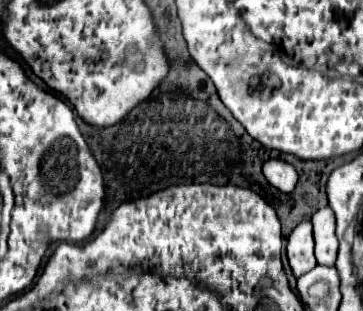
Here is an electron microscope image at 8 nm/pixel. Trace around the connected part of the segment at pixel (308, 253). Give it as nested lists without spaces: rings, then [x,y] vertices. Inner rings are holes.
[[[302,222],[292,230],[292,234],[288,236],[288,244],[286,244],[286,256],[296,278],[300,278],[302,274],[306,274],[308,270],[316,266],[310,222]]]

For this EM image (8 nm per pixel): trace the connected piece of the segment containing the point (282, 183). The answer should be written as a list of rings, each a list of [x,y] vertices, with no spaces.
[[[270,158],[268,162],[264,162],[262,170],[266,180],[280,192],[292,192],[298,182],[298,172],[294,170],[294,166],[280,158]]]

